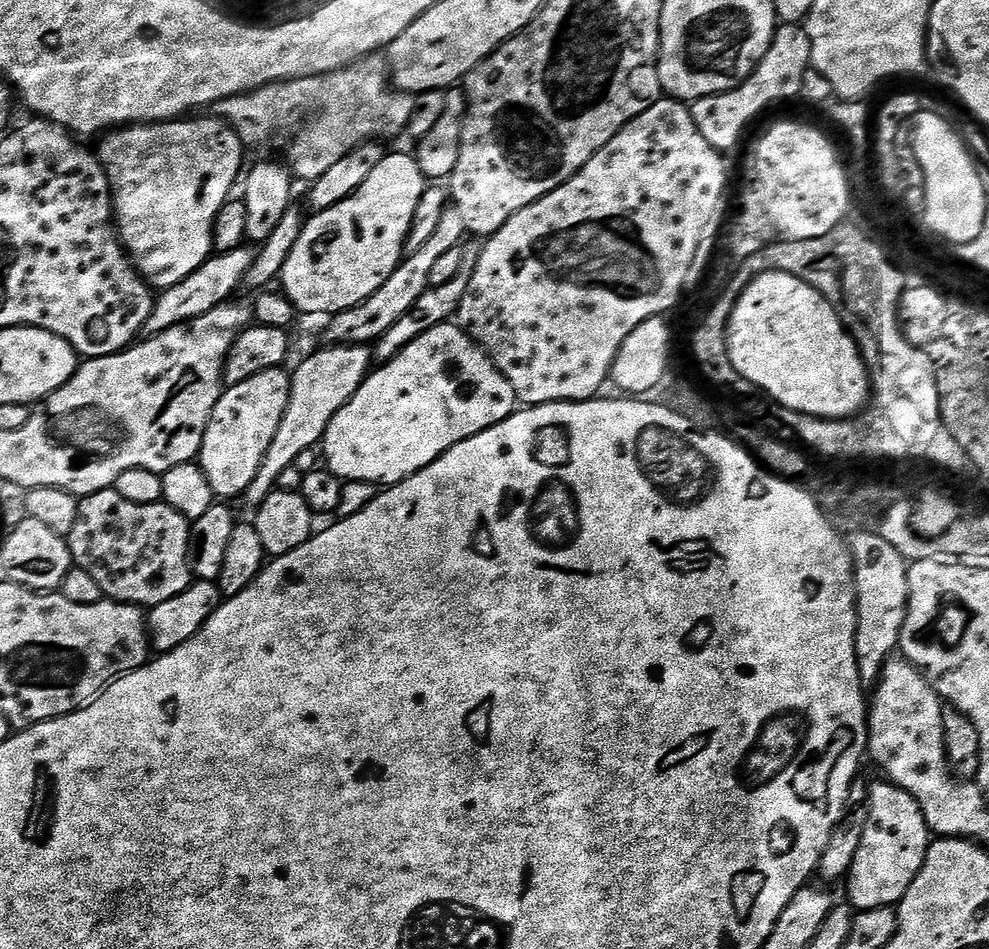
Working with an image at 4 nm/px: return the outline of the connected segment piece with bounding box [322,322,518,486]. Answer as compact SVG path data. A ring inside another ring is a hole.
M455 323L438 324L433 329L426 330L420 337L414 338L388 363L381 363L379 367L369 372L360 389L354 394L354 398L350 398L350 402L346 402L346 406L342 406L342 410L338 410L338 414L334 414L334 418L330 418L330 426L322 441L322 456L323 459L324 456L328 459L326 461L328 471L339 476L345 482L361 480L377 486L401 484L406 478L418 474L418 470L430 466L430 462L434 462L442 454L446 454L446 450L458 446L458 442L466 442L466 438L474 438L474 434L482 434L482 430L490 430L490 426L498 426L498 422L502 422L507 416L512 415L517 411L517 408L518 401L514 394L514 386L510 386L508 379L498 371L491 358L484 353L484 349L469 338Z

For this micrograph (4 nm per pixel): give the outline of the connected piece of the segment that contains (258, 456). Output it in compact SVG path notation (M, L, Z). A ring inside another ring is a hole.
M283 367L271 368L270 370L262 370L262 374L254 374L254 378L246 378L246 382L238 382L237 384L225 387L224 391L220 393L218 402L214 406L212 411L212 417L210 422L206 426L206 434L204 435L204 441L200 447L200 455L198 457L198 463L202 471L206 474L206 478L210 482L213 493L220 498L228 498L224 496L237 496L237 498L243 497L244 491L250 486L250 482L254 482L254 478L260 472L262 462L266 458L266 454L270 450L270 446L274 442L274 434L278 434L278 426L282 422L282 414L286 414L286 406L288 405L288 399L290 398L290 386L292 385L291 375Z

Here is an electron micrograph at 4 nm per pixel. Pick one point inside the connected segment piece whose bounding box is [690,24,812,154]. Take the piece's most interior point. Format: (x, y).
(721, 118)

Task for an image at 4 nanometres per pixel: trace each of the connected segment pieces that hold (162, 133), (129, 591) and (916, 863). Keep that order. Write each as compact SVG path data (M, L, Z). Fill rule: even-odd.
M212 114L202 117L201 120L192 119L196 118L177 118L159 124L133 124L123 128L114 128L99 141L101 144L100 148L98 147L98 155L100 164L104 168L104 173L108 175L108 181L112 187L112 206L120 241L123 242L129 257L134 261L136 271L156 290L178 286L178 282L190 278L190 274L194 274L194 270L198 270L198 266L205 264L209 256L213 255L212 235L214 234L214 222L218 218L218 210L222 210L224 203L233 195L232 187L235 184L237 187L242 176L242 169L245 167L244 151L246 151L246 145L228 121L221 120Z
M115 487L83 497L78 506L78 522L67 536L68 549L75 567L86 570L102 586L105 597L120 604L134 604L150 610L169 598L175 598L192 585L193 574L188 565L190 522L169 504L139 504L122 498Z
M883 783L874 785L868 792L862 846L858 846L846 877L847 903L862 912L899 905L906 890L910 890L910 882L918 878L930 843L928 823L916 799L897 784Z

